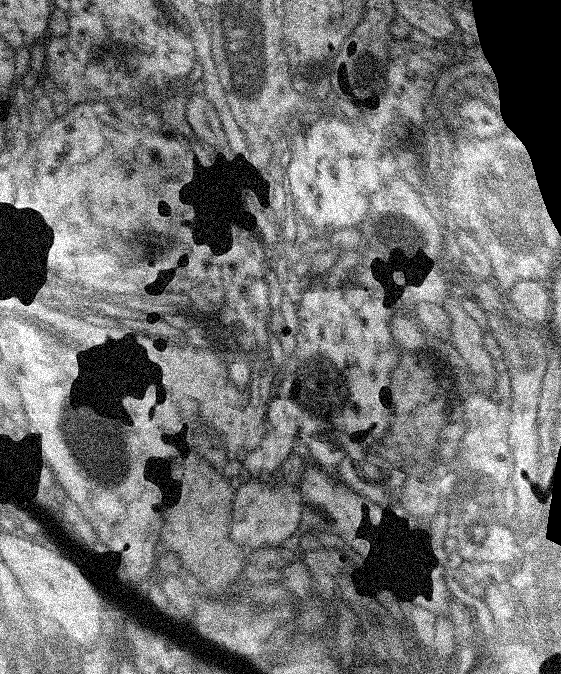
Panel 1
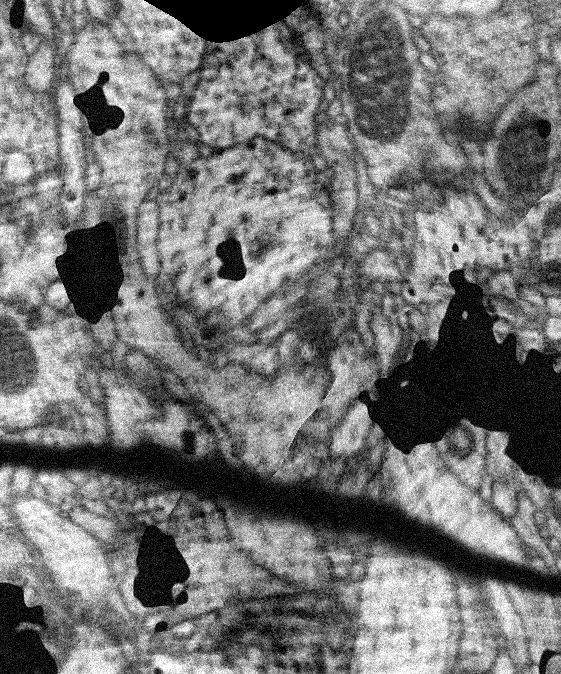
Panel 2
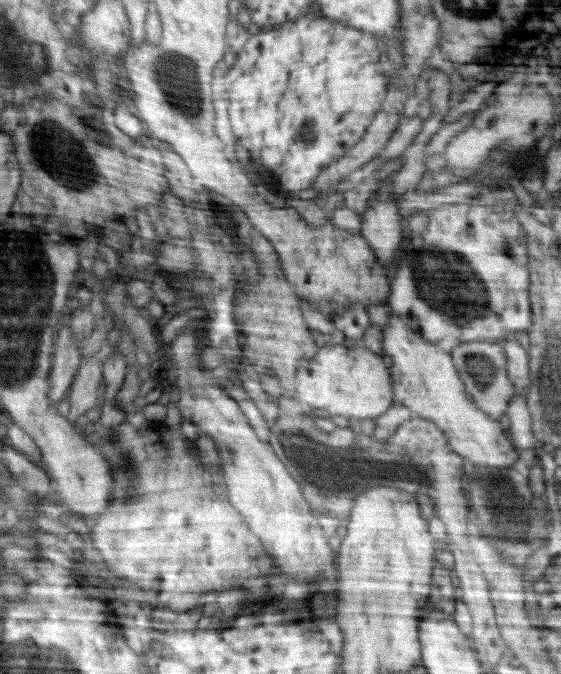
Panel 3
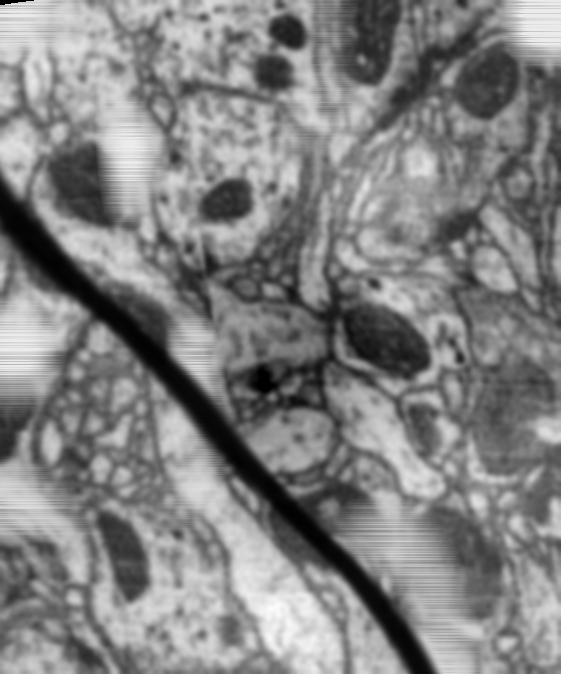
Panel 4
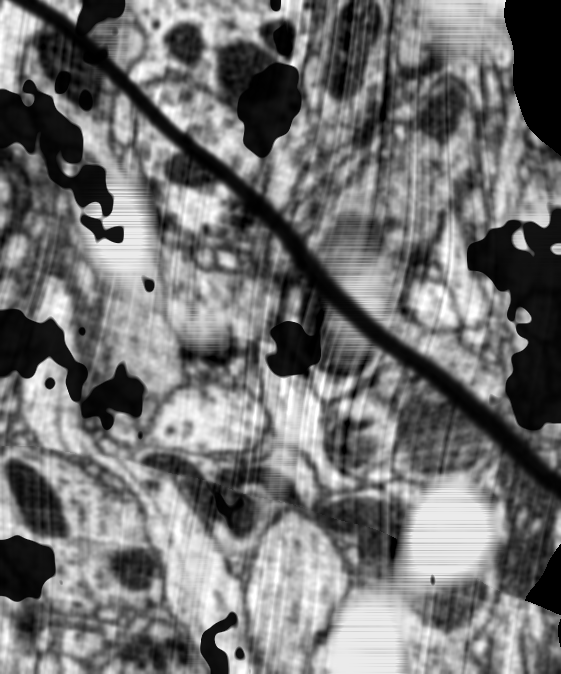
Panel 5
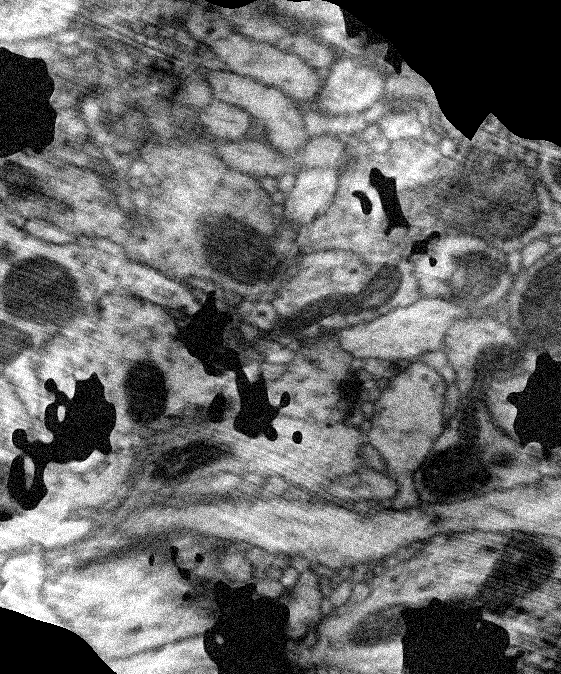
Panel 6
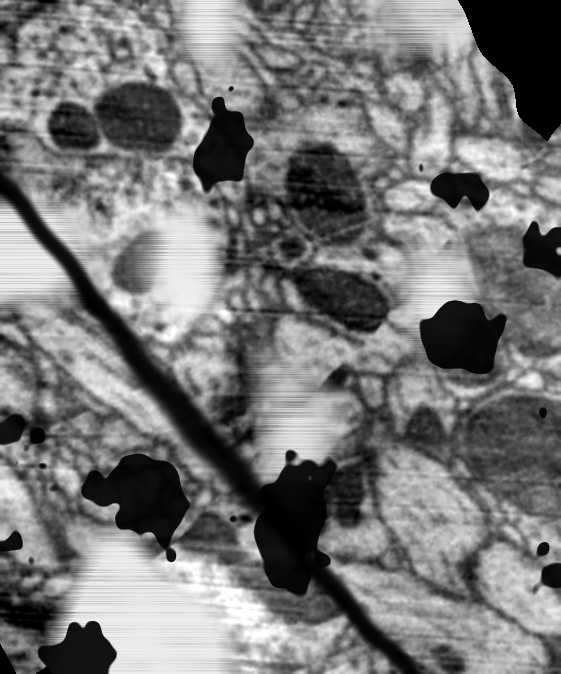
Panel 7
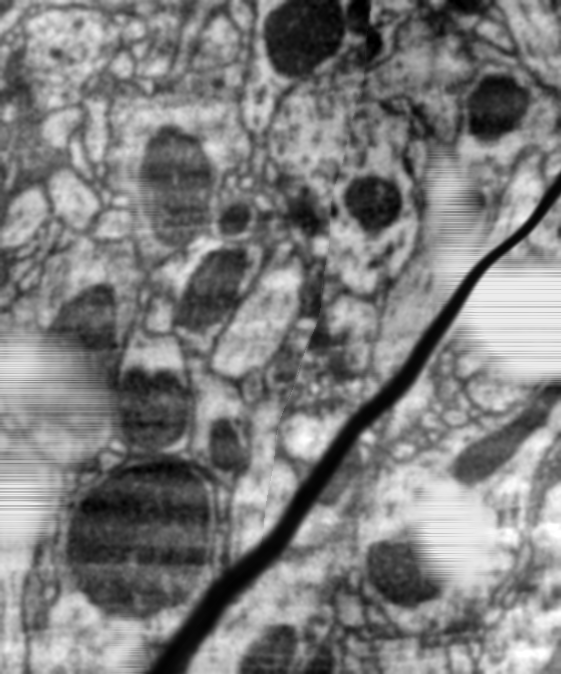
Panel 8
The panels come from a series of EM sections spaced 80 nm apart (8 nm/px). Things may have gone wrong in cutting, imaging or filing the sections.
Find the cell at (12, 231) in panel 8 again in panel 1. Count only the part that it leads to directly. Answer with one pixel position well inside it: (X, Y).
(532, 299)

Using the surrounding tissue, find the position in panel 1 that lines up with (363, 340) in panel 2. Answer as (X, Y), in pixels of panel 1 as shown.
(264, 331)

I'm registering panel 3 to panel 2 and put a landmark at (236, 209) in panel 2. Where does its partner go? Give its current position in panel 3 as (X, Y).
(291, 84)

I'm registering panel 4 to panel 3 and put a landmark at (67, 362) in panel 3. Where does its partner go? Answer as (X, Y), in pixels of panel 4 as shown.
(51, 454)

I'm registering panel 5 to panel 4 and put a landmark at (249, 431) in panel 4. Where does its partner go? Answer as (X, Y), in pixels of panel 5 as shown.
(199, 403)

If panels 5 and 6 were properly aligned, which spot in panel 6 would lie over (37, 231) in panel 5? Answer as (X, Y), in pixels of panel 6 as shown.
(199, 536)

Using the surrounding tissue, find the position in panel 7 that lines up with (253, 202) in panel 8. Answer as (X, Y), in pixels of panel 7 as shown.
(266, 239)

